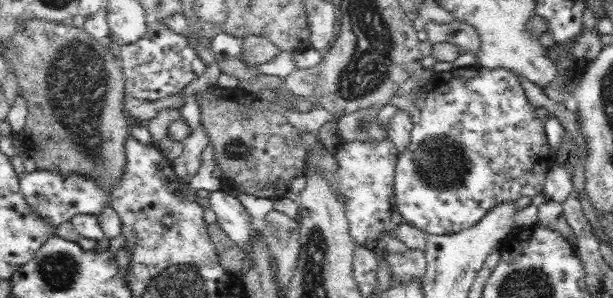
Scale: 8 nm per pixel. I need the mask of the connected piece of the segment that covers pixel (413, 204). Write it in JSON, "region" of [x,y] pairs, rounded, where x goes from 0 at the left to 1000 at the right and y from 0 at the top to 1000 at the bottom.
{"region":[[[778,211],[773,221],[741,225],[731,242],[708,245],[680,315],[677,356],[669,366],[669,383],[674,406],[669,480],[659,507],[651,510],[643,574],[643,715],[651,742],[679,758],[680,768],[698,785],[721,792],[744,785],[781,748],[809,688],[822,678],[842,678],[852,658],[871,661],[878,648],[886,648],[891,581],[900,560],[900,547],[909,540],[909,510],[904,510],[894,483],[887,416],[874,383],[874,362],[861,342],[845,255],[835,235],[825,228],[799,232]]]}

